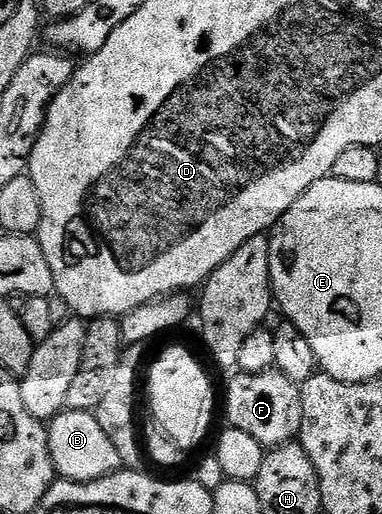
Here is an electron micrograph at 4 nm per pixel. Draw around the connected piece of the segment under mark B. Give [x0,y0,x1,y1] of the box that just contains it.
[47,408,122,482]

